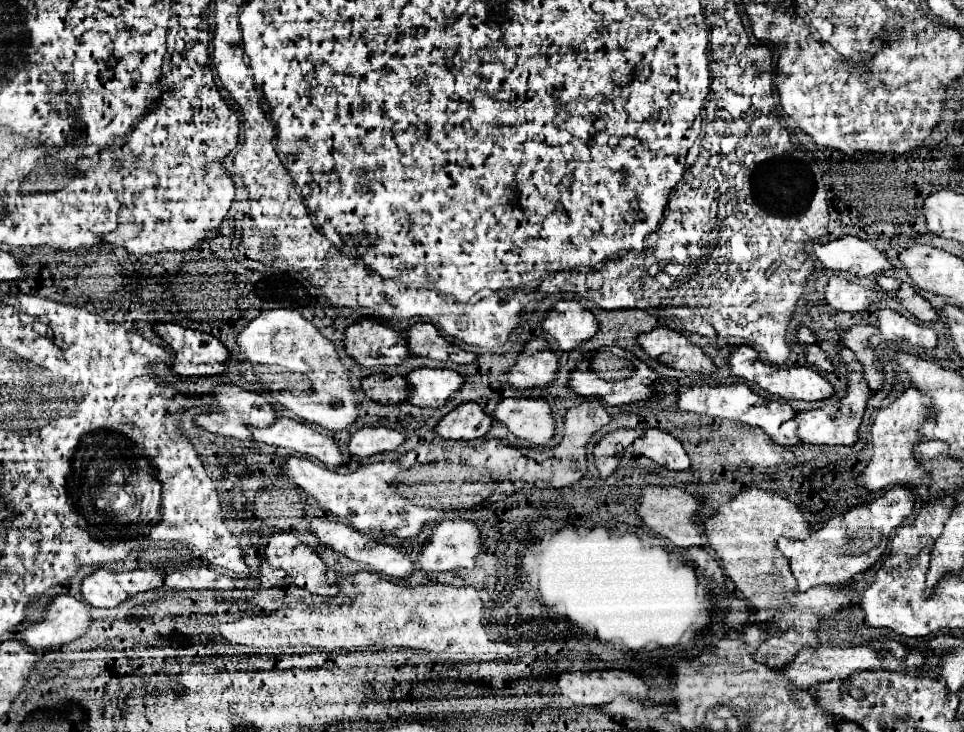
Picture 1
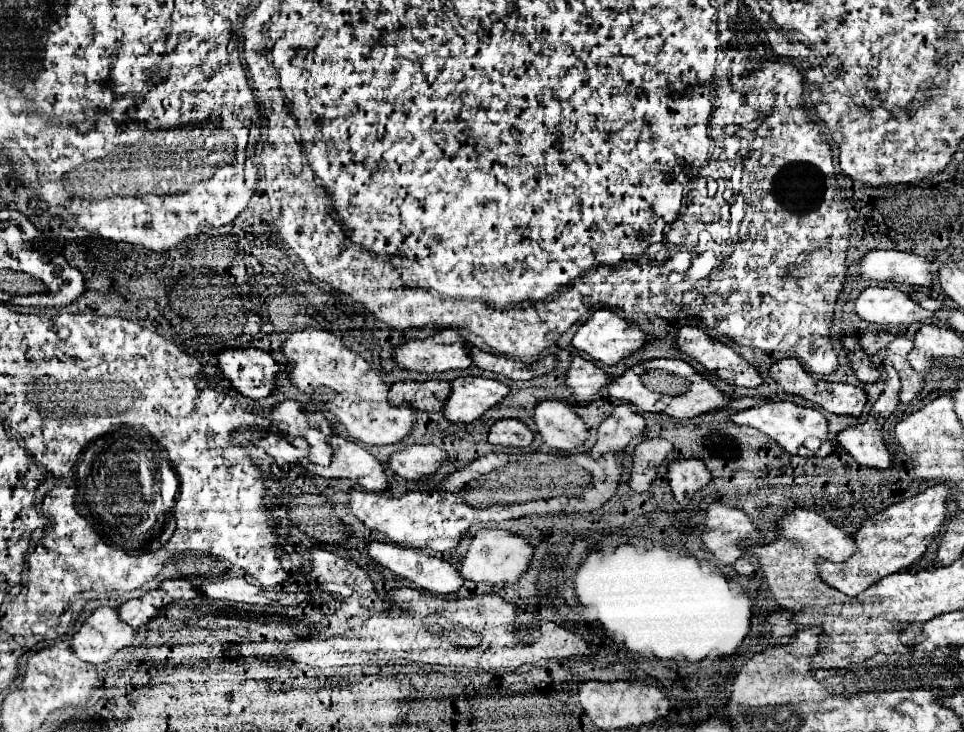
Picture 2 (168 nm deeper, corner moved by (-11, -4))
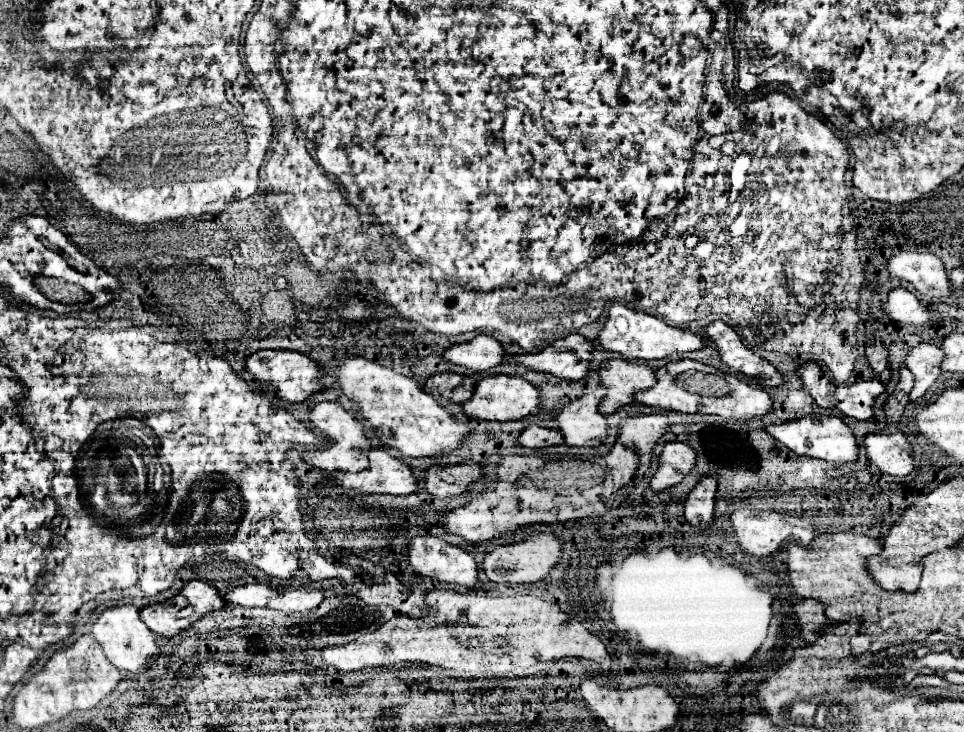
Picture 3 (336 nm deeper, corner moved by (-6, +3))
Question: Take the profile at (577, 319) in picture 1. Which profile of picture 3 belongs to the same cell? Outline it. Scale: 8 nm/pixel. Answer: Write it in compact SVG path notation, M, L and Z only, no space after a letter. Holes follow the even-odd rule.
M610 306L608 322L604 324L598 342L606 350L616 352L626 360L662 360L674 352L692 352L692 350L702 350L706 346L706 340L698 334L692 334L690 330L666 326L662 320L650 314L630 310L624 306Z

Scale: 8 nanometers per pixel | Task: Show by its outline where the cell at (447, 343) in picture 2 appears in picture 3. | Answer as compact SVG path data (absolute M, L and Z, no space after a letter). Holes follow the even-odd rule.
M476 336L472 342L456 344L446 350L444 358L458 366L466 366L474 372L486 372L504 362L506 350L492 336Z

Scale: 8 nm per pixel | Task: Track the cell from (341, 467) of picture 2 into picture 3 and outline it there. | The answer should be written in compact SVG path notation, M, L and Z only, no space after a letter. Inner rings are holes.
M370 450L370 470L364 472L332 472L332 478L344 488L356 488L366 494L408 496L418 492L418 480L410 466L386 450Z

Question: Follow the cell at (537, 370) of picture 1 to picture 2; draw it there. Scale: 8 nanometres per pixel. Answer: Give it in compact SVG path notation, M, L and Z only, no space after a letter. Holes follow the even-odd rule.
M573 355L571 363L567 367L567 375L563 379L565 387L569 389L571 397L577 403L591 403L597 393L613 379L613 375L607 375L603 369L599 369L597 365L593 365L591 361Z

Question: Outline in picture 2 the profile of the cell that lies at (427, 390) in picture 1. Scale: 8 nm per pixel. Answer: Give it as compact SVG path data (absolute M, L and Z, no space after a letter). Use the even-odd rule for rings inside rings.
M457 377L451 381L451 393L441 407L441 413L449 421L471 423L479 419L483 411L497 405L507 393L509 387L493 379Z

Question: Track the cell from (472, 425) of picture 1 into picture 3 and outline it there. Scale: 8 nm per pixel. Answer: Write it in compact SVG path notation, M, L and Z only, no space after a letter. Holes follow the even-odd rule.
M530 426L520 434L520 444L528 448L544 448L544 446L556 446L564 444L564 438L558 430L548 430L540 426Z

